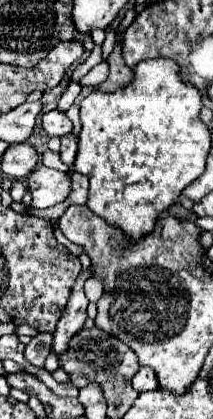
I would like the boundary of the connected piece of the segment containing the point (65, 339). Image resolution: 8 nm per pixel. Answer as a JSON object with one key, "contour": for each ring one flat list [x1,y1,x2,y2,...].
{"contour":[[86,270,86,272,80,272,76,284,74,284,74,290,72,290,72,296,70,296,70,302,66,304,66,310,58,322,58,328,54,332,54,354,60,358,66,350,68,350,68,344,72,340,72,336,82,330,84,326,84,320,86,320,86,306,88,306,88,298,84,294,84,282,92,276,92,270]]}

